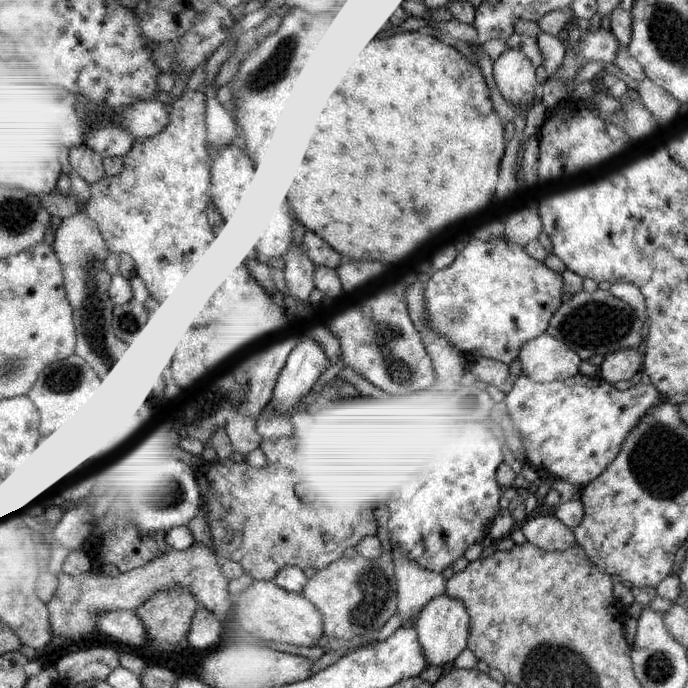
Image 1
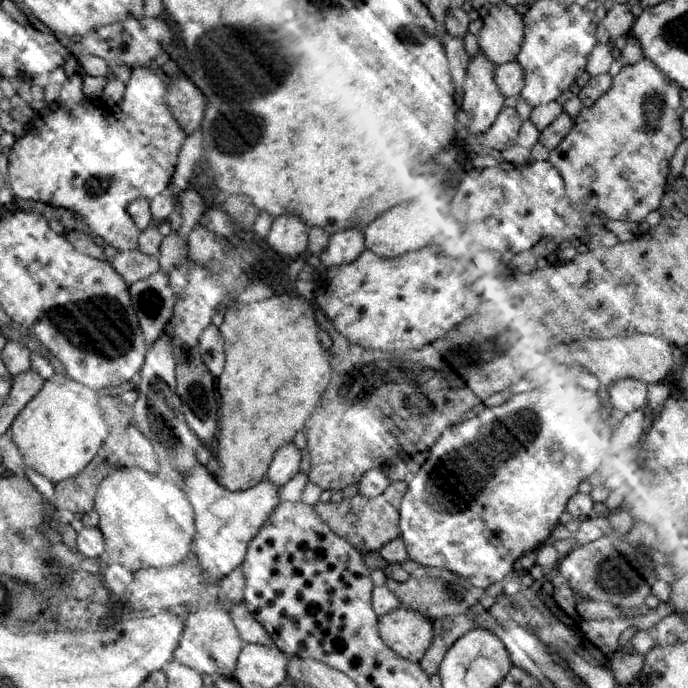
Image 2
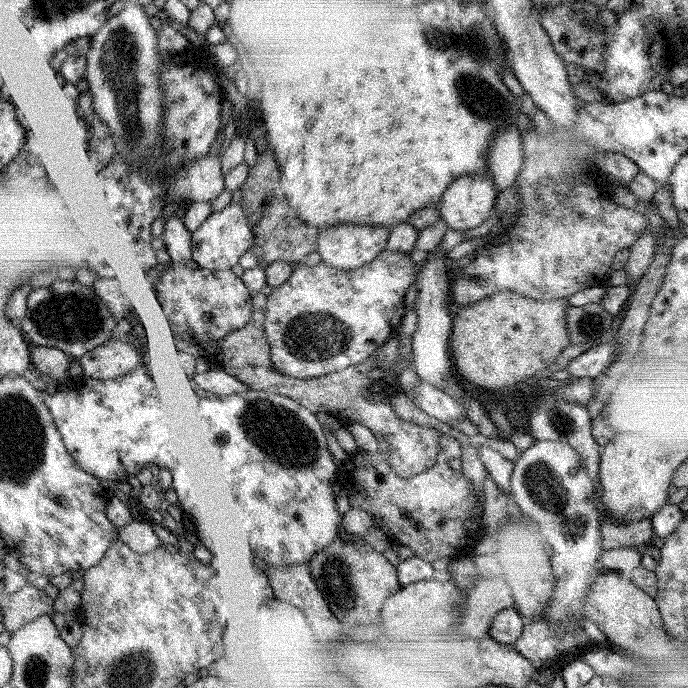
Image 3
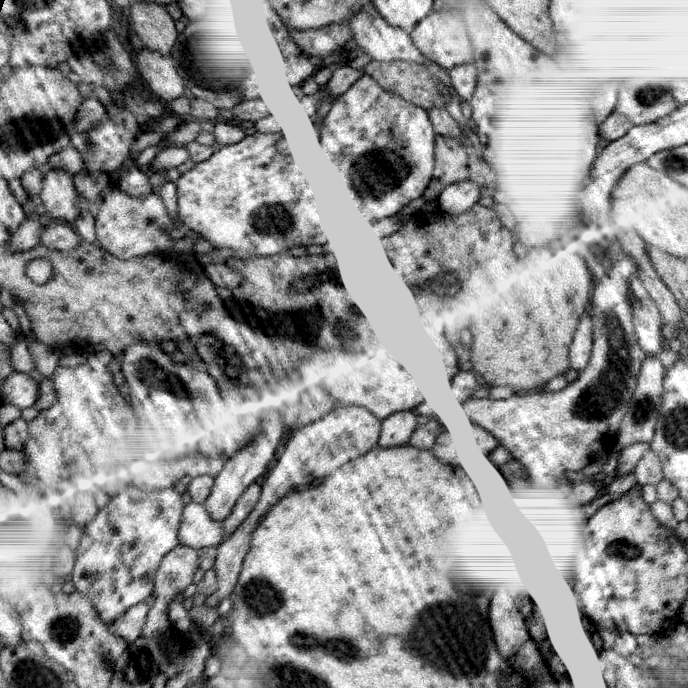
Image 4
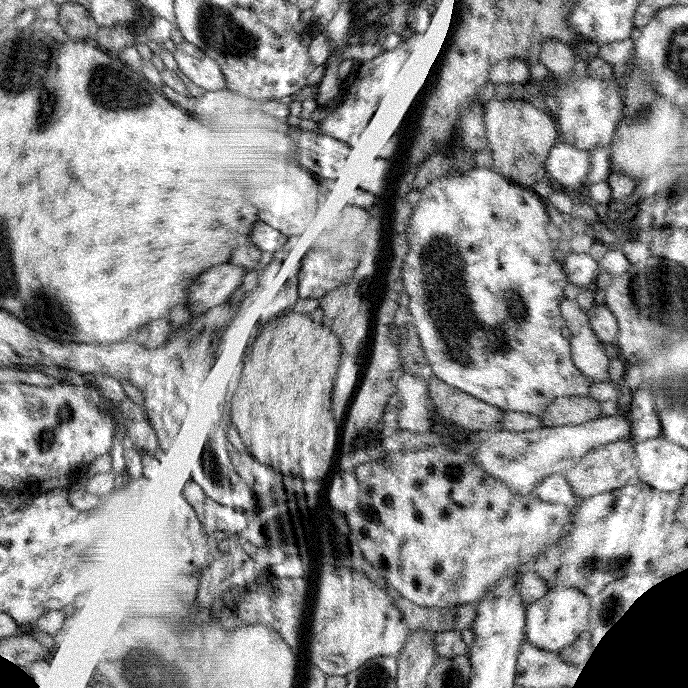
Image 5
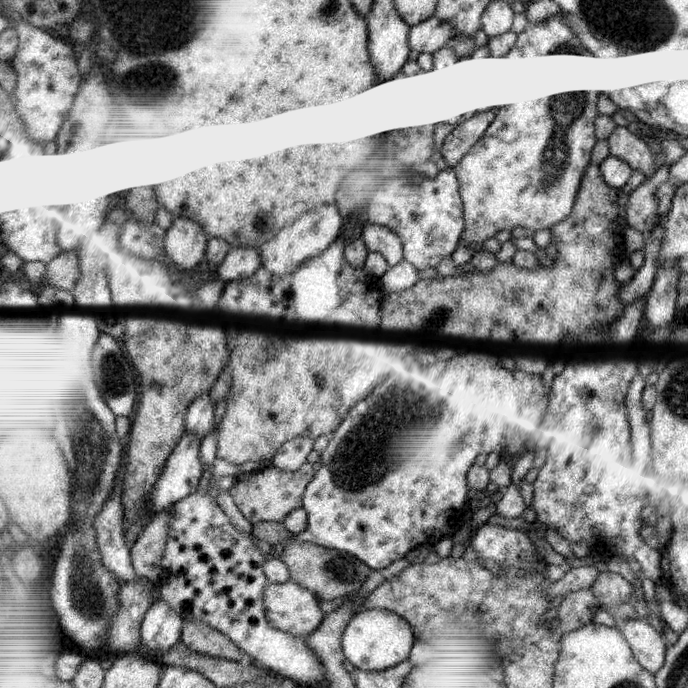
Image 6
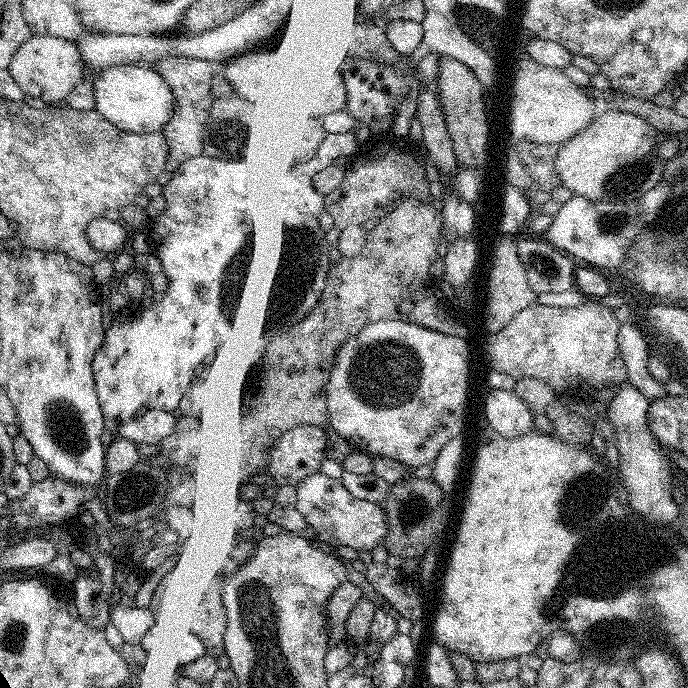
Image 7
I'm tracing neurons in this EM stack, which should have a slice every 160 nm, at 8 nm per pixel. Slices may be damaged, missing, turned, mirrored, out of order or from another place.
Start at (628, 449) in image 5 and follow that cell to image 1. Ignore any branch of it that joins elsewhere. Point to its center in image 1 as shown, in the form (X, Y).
(270, 614)

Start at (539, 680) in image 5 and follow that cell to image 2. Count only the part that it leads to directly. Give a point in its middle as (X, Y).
(259, 667)

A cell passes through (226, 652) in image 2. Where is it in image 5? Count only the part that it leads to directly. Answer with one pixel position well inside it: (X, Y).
(447, 685)

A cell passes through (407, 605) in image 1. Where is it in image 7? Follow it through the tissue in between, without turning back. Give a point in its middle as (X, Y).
(187, 75)

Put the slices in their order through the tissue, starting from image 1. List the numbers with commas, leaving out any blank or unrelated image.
1, 3, 7, 6, 2, 4, 5

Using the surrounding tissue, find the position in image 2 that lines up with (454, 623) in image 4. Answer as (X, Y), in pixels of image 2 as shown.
(232, 85)

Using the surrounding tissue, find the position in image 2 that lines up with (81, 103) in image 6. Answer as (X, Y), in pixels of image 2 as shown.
(191, 144)

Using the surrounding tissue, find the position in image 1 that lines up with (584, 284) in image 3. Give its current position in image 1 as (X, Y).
(145, 285)

